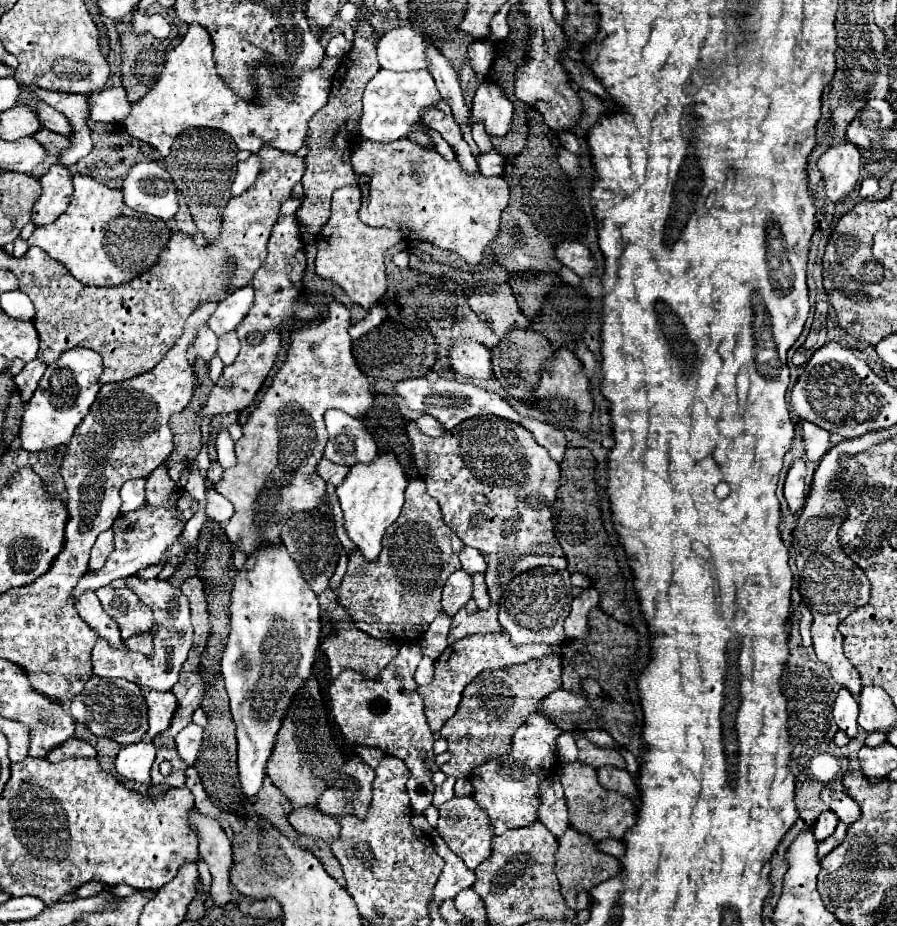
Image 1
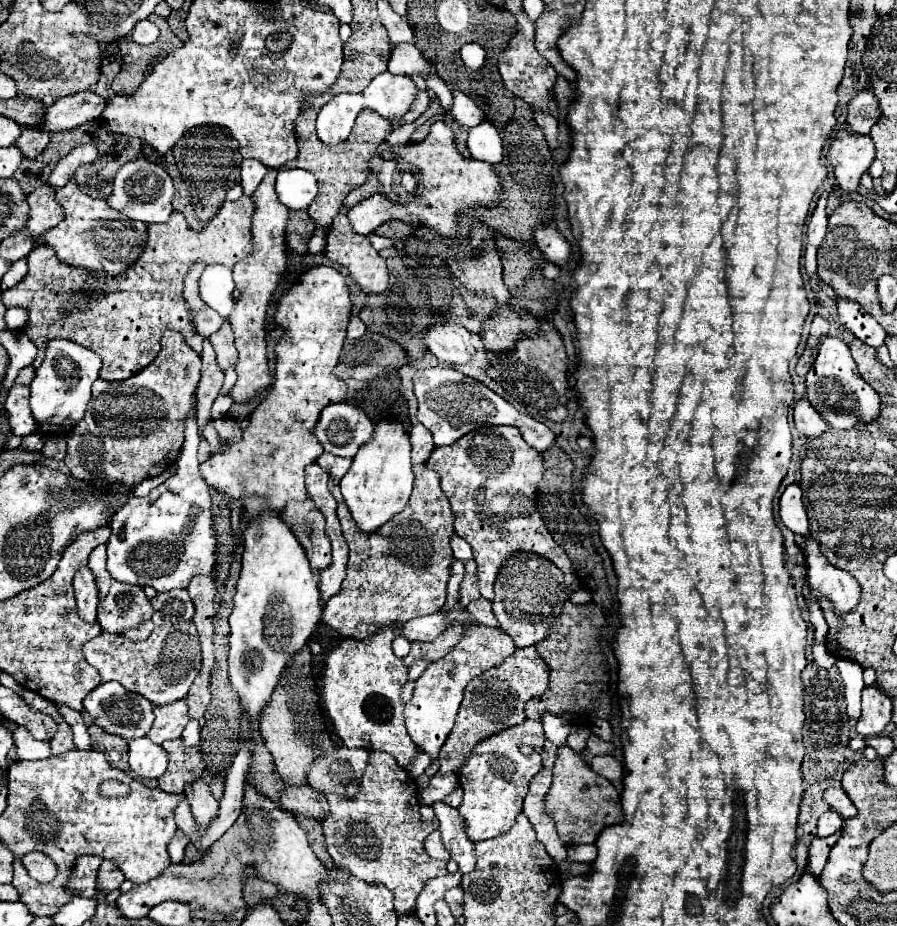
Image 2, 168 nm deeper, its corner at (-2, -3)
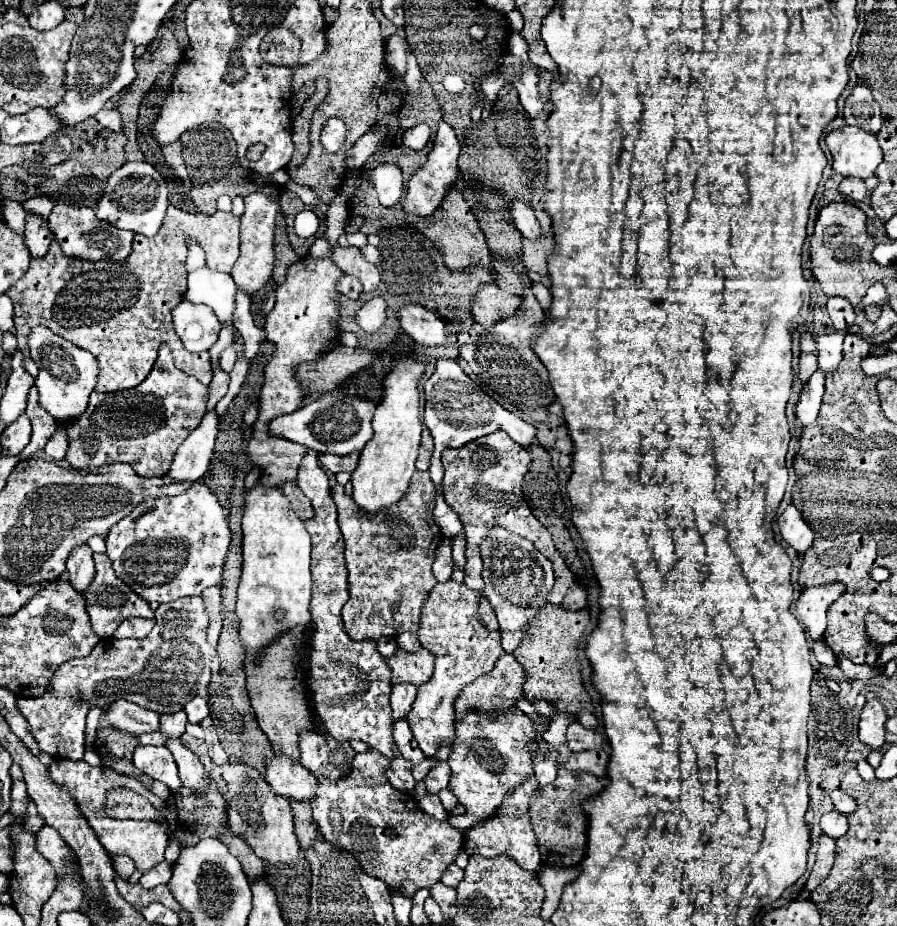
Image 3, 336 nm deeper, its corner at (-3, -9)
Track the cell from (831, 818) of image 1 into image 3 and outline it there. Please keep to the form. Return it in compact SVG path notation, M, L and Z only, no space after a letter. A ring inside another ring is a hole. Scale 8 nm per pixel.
M837 810L823 814L823 818L821 818L821 830L823 830L823 834L827 834L831 838L843 836L849 830L847 816L841 814L841 812L837 812Z

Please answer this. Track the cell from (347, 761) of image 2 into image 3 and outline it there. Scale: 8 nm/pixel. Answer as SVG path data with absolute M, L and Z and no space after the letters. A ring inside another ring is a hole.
M299 732L299 752L301 764L309 768L315 776L327 776L329 780L339 780L351 770L351 760L355 750L347 740L337 742L329 734L319 732Z

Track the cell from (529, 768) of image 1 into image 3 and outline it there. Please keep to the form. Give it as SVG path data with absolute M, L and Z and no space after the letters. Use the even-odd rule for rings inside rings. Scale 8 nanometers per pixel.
M505 708L499 718L491 718L479 710L469 710L463 718L455 718L455 740L447 760L451 766L449 790L455 794L457 802L465 806L463 814L449 816L449 822L455 828L467 832L467 828L485 820L523 776L533 774L527 752L529 738L537 738L537 732L531 718L517 708Z

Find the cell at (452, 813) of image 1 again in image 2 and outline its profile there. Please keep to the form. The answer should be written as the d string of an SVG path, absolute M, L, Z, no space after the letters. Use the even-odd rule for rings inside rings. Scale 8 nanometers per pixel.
M444 802L432 804L438 822L440 822L440 834L444 840L444 848L450 852L452 860L458 862L462 874L468 874L476 868L476 854L474 854L474 842L468 838L462 816L458 808L452 808Z

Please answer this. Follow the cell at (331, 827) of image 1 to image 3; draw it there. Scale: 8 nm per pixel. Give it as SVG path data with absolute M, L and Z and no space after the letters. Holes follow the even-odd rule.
M275 752L271 758L265 758L265 768L265 780L279 796L289 796L301 802L311 800L311 794L315 794L317 778L289 756Z

